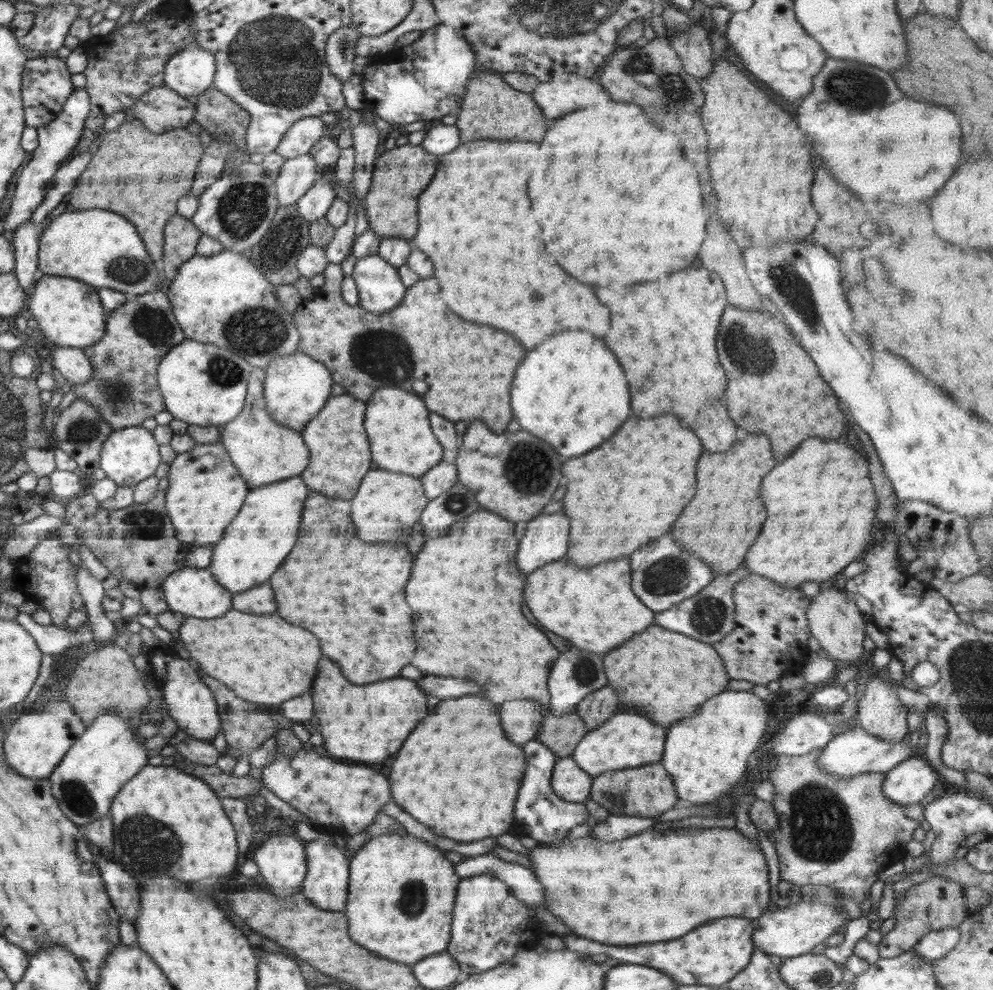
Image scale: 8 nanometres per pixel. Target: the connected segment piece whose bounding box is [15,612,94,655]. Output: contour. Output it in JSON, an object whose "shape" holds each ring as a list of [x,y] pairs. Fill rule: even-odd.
{"shape":[[[19,612],[15,620],[33,636],[34,641],[41,647],[42,654],[57,655],[64,652],[68,647],[89,648],[94,640],[92,626],[87,617],[82,625],[74,629],[62,629],[52,624],[47,626],[38,624],[27,613]]]}

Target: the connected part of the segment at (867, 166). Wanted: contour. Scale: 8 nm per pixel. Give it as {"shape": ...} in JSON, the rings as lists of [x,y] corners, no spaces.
{"shape":[[[826,59],[813,80],[812,91],[798,108],[798,126],[814,136],[816,152],[832,176],[860,198],[878,196],[894,204],[912,200],[928,202],[948,182],[960,160],[962,132],[954,112],[902,96],[888,72],[855,60]]]}

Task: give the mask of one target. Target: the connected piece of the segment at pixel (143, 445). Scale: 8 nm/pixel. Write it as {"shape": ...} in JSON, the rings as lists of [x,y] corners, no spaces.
{"shape":[[[142,426],[113,431],[101,450],[100,467],[119,487],[134,487],[145,478],[153,476],[161,463],[160,443],[153,437],[153,433]]]}

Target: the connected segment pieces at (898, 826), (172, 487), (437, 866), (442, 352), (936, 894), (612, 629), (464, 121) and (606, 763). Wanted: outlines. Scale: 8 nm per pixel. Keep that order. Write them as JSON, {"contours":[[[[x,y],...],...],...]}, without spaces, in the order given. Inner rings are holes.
{"contours":[[[[817,748],[804,756],[776,755],[767,768],[766,779],[771,781],[776,791],[772,804],[779,820],[770,836],[778,854],[781,880],[799,886],[831,886],[858,904],[870,898],[870,888],[877,881],[878,872],[893,862],[905,861],[908,856],[906,844],[924,820],[924,807],[919,803],[906,806],[895,804],[886,798],[881,787],[885,773],[862,773],[842,778],[824,772],[816,762],[822,749]]],[[[221,442],[197,444],[192,450],[177,454],[165,483],[165,507],[176,528],[176,537],[194,547],[213,547],[220,541],[250,491]]],[[[396,833],[382,834],[377,837],[373,837],[349,860],[349,887],[347,890],[347,903],[344,912],[348,921],[349,937],[358,944],[358,946],[361,946],[370,952],[374,952],[378,956],[383,956],[388,960],[403,962],[404,964],[412,966],[423,958],[442,952],[448,946],[451,939],[452,911],[456,902],[455,896],[459,882],[460,878],[455,873],[455,865],[447,859],[444,854],[440,854],[436,848],[428,846],[426,842],[420,842],[420,840],[412,838],[409,833],[407,833],[406,837],[401,837]]],[[[330,262],[323,270],[323,275],[324,285],[314,290],[311,299],[302,301],[296,307],[292,315],[293,323],[296,325],[300,337],[297,350],[311,356],[318,362],[322,362],[322,365],[326,366],[328,371],[330,371],[333,383],[342,386],[346,394],[366,402],[370,400],[375,390],[386,388],[386,386],[396,386],[396,388],[402,388],[402,390],[410,390],[410,392],[412,392],[412,384],[414,384],[416,380],[424,380],[424,382],[428,384],[428,388],[430,388],[430,390],[422,396],[422,400],[426,402],[426,408],[428,408],[428,410],[434,410],[436,414],[440,414],[440,416],[444,416],[444,418],[448,418],[448,420],[452,420],[452,422],[458,422],[458,420],[481,420],[492,432],[507,432],[508,422],[513,419],[508,392],[510,392],[510,386],[512,386],[514,372],[516,372],[518,364],[522,362],[522,358],[526,356],[526,350],[524,350],[524,346],[522,346],[518,340],[514,340],[510,334],[506,334],[506,332],[502,332],[502,330],[494,330],[492,326],[480,326],[480,324],[474,324],[474,322],[466,322],[466,320],[458,318],[456,314],[452,314],[452,312],[446,308],[446,304],[442,302],[442,298],[440,298],[440,286],[438,286],[438,280],[436,280],[436,278],[420,279],[416,284],[413,284],[407,289],[402,302],[398,304],[398,306],[382,314],[375,314],[374,312],[367,312],[367,310],[360,308],[358,305],[350,306],[344,302],[344,299],[341,297],[341,282],[345,276],[342,273],[340,264]]],[[[934,876],[919,885],[911,886],[903,894],[903,899],[894,905],[892,916],[896,918],[896,923],[877,944],[879,955],[882,958],[894,958],[911,950],[929,932],[958,927],[969,913],[965,901],[966,893],[963,884],[941,876]]],[[[628,558],[586,570],[570,562],[549,562],[528,576],[524,588],[526,606],[546,630],[570,640],[572,646],[596,654],[610,652],[634,634],[646,630],[656,616],[630,590],[630,566]]],[[[478,70],[472,75],[466,86],[464,102],[458,111],[456,126],[460,130],[460,140],[472,142],[480,138],[490,140],[524,140],[524,142],[540,142],[546,134],[549,117],[540,108],[531,94],[524,94],[502,80],[501,75],[486,70]]],[[[616,712],[602,726],[588,731],[576,745],[571,757],[586,773],[593,777],[609,771],[633,769],[642,765],[660,762],[666,738],[664,728],[656,726],[648,718],[638,718],[634,712]]]]}

